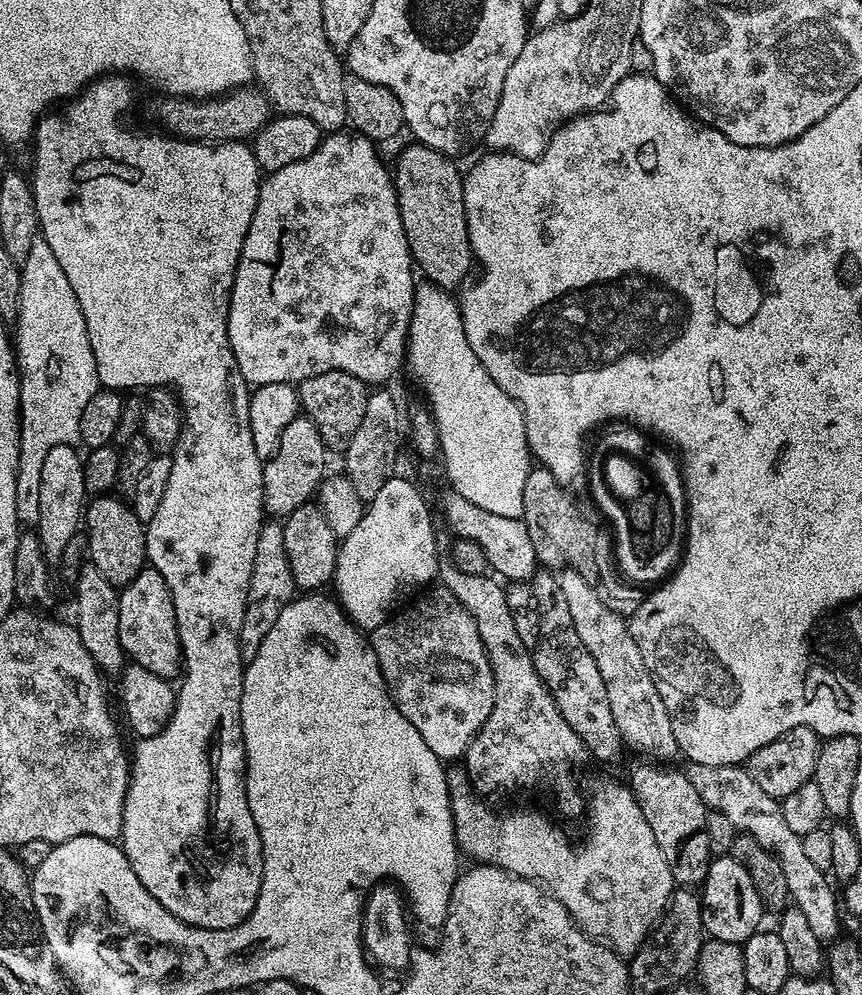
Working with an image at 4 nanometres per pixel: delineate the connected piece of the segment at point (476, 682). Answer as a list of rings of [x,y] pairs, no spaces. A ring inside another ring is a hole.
[[[443,586],[428,591],[413,599],[409,608],[401,607],[386,622],[371,629],[370,643],[394,706],[402,710],[402,718],[422,734],[438,759],[459,761],[486,718],[490,718],[494,674],[482,638],[474,635],[472,619],[462,602]]]

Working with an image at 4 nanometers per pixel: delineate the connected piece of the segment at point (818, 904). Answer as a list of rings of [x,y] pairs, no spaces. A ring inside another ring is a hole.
[[[688,764],[686,768],[694,790],[698,790],[698,798],[709,810],[718,814],[726,814],[730,822],[734,822],[737,833],[754,838],[766,850],[770,850],[782,862],[782,871],[786,873],[786,886],[791,903],[810,921],[814,935],[822,942],[832,942],[841,935],[840,916],[842,908],[838,903],[838,892],[832,889],[833,881],[818,866],[810,863],[807,854],[802,854],[801,836],[794,834],[790,826],[786,826],[786,818],[782,818],[781,801],[776,800],[754,778],[750,778],[747,767],[731,764],[730,766],[702,766]]]

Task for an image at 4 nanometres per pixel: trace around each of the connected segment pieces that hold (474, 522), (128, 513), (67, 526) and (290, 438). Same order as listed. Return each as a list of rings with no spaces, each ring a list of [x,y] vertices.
[[[451,490],[445,492],[444,512],[448,515],[448,528],[453,532],[453,537],[478,542],[478,546],[482,546],[482,552],[486,554],[489,569],[497,577],[505,576],[505,581],[530,580],[536,575],[538,565],[534,554],[534,542],[530,542],[530,530],[526,530],[523,519],[515,520],[502,518],[502,514],[490,514],[490,510],[474,506],[466,498],[462,498],[462,494]]]
[[[116,494],[97,496],[86,508],[86,535],[90,562],[101,571],[102,577],[106,578],[107,582],[115,586],[134,582],[134,578],[138,578],[140,571],[146,567],[148,558],[145,525],[135,516],[131,503],[124,501],[123,504],[119,498],[121,499]]]
[[[73,445],[54,446],[46,454],[41,473],[41,509],[36,533],[50,562],[59,561],[68,542],[79,531],[84,518],[85,490],[83,457]]]
[[[306,415],[296,416],[278,441],[278,454],[264,461],[264,510],[269,517],[286,518],[317,495],[326,479],[324,455],[326,449],[316,423]]]

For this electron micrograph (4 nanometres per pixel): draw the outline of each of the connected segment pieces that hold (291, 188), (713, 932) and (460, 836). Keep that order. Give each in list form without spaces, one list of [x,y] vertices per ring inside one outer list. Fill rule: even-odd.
[[[335,131],[321,139],[314,154],[298,162],[290,162],[290,166],[282,166],[282,170],[267,173],[266,179],[261,183],[260,197],[256,203],[254,218],[250,218],[250,226],[234,274],[232,297],[228,303],[227,336],[230,338],[231,350],[235,361],[238,362],[239,372],[250,386],[294,384],[313,377],[314,374],[328,373],[330,370],[353,374],[369,386],[382,386],[385,385],[382,383],[397,374],[402,364],[404,366],[418,276],[414,271],[414,261],[406,242],[406,230],[402,230],[393,175],[389,165],[386,166],[380,161],[376,148],[377,145],[373,141],[355,131]]]
[[[731,854],[713,859],[698,895],[701,926],[711,939],[743,946],[754,933],[761,931],[760,919],[766,916],[764,903],[762,898],[758,898],[758,890],[754,890],[754,882],[750,874],[746,874],[742,862],[735,860]]]
[[[459,771],[448,772],[457,849],[465,857],[473,856],[473,861],[493,864],[495,868],[503,868],[514,876],[543,886],[589,936],[607,944],[621,957],[628,958],[636,953],[664,915],[674,891],[674,881],[670,866],[666,866],[666,858],[662,858],[662,850],[658,850],[654,833],[642,815],[642,806],[632,797],[632,789],[623,783],[604,780],[593,790],[592,801],[588,804],[588,841],[575,848],[540,812],[508,812],[505,816],[495,816],[474,791],[467,771]]]

